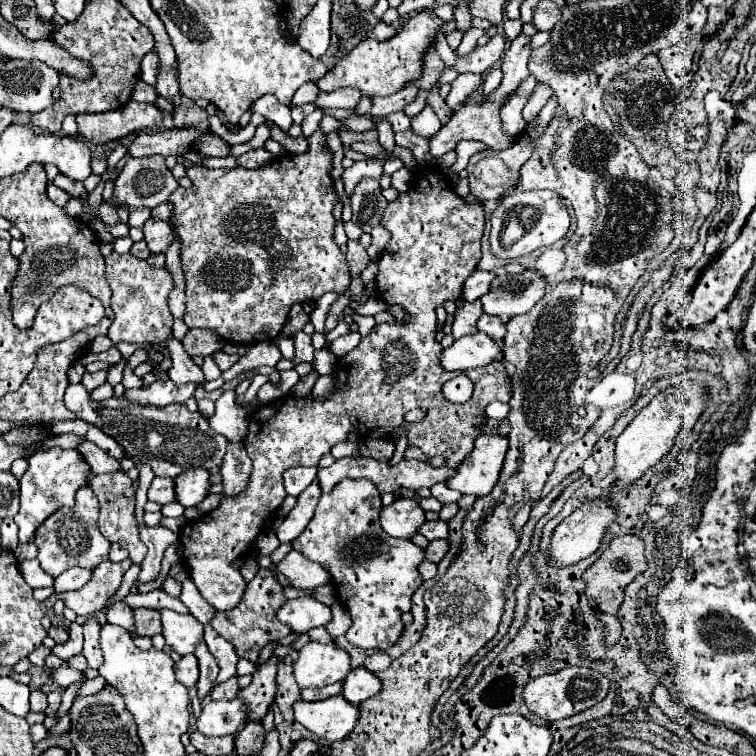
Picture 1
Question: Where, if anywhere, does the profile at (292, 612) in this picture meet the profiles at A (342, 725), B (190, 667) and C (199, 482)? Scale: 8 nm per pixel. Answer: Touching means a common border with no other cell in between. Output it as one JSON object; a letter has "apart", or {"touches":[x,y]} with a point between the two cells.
{"A":"apart","B":"apart","C":"apart"}

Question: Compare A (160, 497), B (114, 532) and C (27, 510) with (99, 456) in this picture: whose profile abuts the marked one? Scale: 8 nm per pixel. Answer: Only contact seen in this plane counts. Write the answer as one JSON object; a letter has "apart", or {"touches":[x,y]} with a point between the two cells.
{"A":"apart","B":{"touches":[106,473]},"C":{"touches":[86,461]}}

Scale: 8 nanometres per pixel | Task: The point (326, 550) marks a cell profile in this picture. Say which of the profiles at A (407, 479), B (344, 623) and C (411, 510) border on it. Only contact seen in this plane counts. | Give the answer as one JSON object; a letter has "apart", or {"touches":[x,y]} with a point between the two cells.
{"A":{"touches":[354,479]},"B":{"touches":[348,613]},"C":{"touches":[386,532]}}

